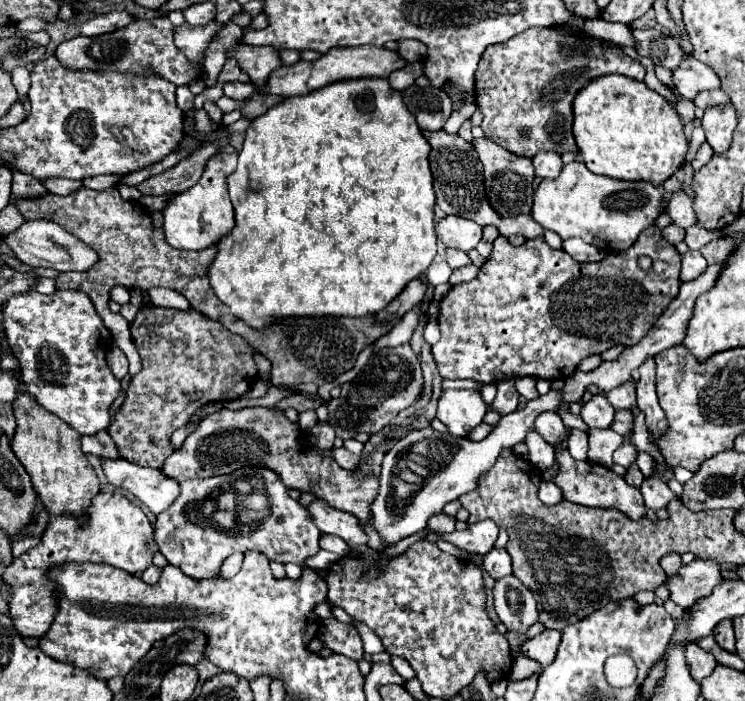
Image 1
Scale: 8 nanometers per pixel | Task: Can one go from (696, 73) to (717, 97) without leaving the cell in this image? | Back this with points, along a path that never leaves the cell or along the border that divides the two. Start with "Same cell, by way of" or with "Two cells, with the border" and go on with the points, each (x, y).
Two cells, with the border (694, 101), (695, 96), (697, 96), (699, 92), (705, 90), (720, 89)

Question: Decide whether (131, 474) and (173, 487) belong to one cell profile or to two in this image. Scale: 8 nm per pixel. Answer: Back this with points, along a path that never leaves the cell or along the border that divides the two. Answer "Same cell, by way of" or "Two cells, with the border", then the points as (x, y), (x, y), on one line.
Same cell, by way of (151, 492)

